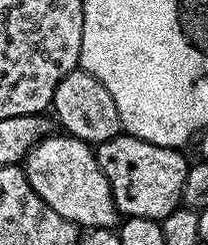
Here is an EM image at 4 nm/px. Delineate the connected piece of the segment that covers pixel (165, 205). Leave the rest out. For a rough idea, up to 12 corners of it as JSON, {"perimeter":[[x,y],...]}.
{"perimeter":[[130,135],[95,149],[124,218],[180,208],[189,161]]}

